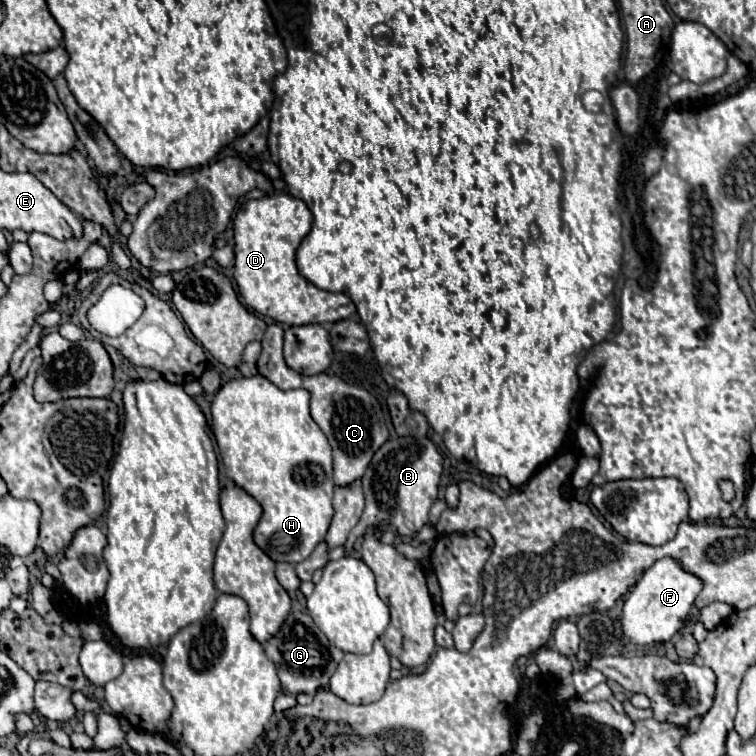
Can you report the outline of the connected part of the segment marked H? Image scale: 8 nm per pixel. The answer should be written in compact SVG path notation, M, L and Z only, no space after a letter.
M256 374L252 378L236 378L226 382L218 394L212 398L210 406L212 432L222 456L226 476L262 506L262 518L254 528L254 542L262 548L274 562L298 564L306 560L318 542L324 540L326 528L330 526L332 508L332 450L310 416L310 394L306 390L286 390L282 392L270 380Z

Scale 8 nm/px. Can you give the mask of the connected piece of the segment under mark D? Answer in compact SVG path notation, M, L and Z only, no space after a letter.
M285 192L266 195L260 200L250 200L240 206L240 210L236 212L236 216L232 220L232 226L234 226L234 280L238 284L242 298L246 300L246 304L252 310L256 310L264 316L270 316L272 320L276 320L280 324L288 324L288 326L334 324L334 320L350 318L356 312L352 300L346 294L334 294L334 292L320 290L298 274L294 254L296 254L296 248L300 246L302 238L312 228L312 212L306 208L306 204L302 200L292 198Z

